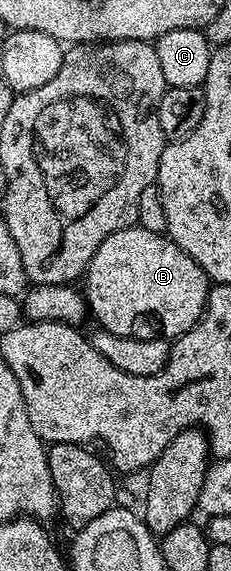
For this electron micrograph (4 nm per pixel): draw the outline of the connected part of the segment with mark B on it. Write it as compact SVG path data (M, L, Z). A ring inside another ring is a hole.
M140 224L129 226L115 232L99 244L95 256L89 261L89 269L83 275L83 293L87 299L88 309L97 317L96 325L115 337L148 338L149 322L156 333L168 340L176 340L186 334L196 322L201 321L205 313L205 302L209 298L211 279L205 275L203 268L183 252L165 234L147 232Z

